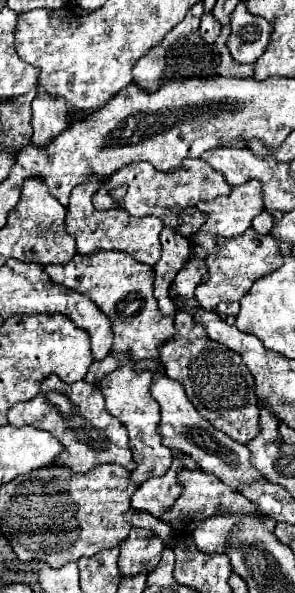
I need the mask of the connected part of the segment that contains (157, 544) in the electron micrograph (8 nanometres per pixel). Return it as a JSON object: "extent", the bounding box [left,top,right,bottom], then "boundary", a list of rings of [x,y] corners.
{"extent":[118,528,166,577],"boundary":[[[132,528],[126,541],[120,545],[118,567],[122,577],[134,577],[140,573],[150,573],[160,561],[160,553],[166,547],[152,531]]]}

